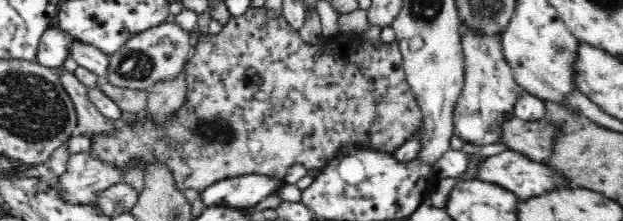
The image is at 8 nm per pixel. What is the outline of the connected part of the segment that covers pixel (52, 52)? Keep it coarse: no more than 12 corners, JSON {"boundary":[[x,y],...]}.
{"boundary":[[57,25],[44,31],[36,62],[58,68],[75,40]]}

